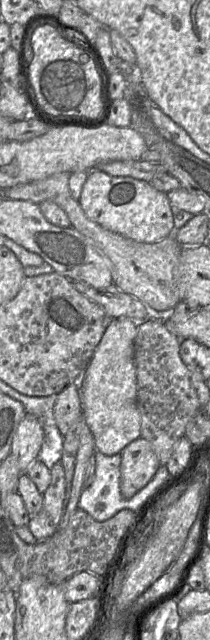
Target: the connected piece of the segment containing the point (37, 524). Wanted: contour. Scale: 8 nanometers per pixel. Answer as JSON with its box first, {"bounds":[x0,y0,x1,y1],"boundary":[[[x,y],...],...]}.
{"bounds":[28,462,66,541],"boundary":[[[57,462],[51,469],[51,482],[43,493],[43,507],[39,513],[31,516],[28,528],[37,541],[46,540],[57,530],[63,514],[66,480],[61,462]]]}

